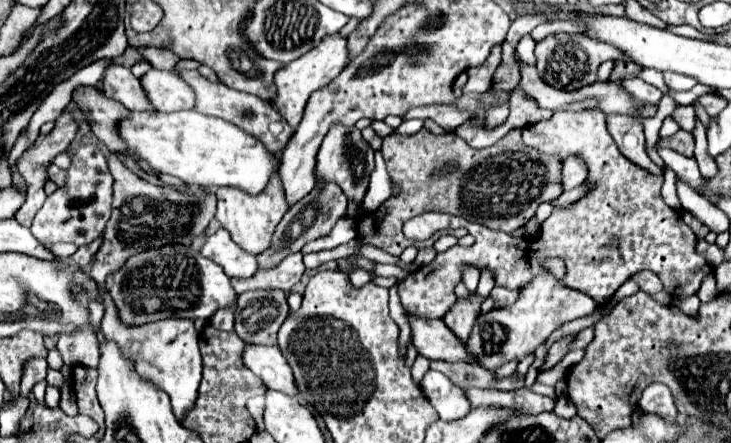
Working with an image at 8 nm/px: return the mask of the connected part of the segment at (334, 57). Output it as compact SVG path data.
M329 34L327 38L323 38L319 42L319 46L315 46L315 50L309 50L307 54L303 54L301 58L297 58L295 62L287 64L285 68L281 68L275 74L275 84L277 84L277 98L275 98L275 108L279 110L279 114L289 122L291 128L297 128L301 118L303 118L303 110L307 104L307 98L319 90L321 86L327 86L327 82L331 82L335 76L339 76L339 70L343 70L343 66L347 66L349 62L349 50L347 50L347 38L343 38L341 34Z

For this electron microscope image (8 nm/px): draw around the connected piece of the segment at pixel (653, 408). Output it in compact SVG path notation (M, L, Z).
M649 384L639 400L639 408L643 412L655 412L663 418L667 418L669 422L677 422L677 408L673 404L673 396L669 392L667 386L663 384Z

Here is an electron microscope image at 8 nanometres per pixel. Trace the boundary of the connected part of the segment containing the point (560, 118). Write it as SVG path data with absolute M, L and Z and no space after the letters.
M585 110L585 112L555 112L549 120L531 124L527 128L523 128L523 142L527 146L533 146L541 152L547 154L559 154L563 160L569 154L579 154L585 158L587 166L589 166L589 182L595 184L593 192L587 194L583 200L579 200L577 204L573 204L571 208L565 210L553 210L553 214L543 222L543 232L539 238L529 240L529 248L521 248L521 238L513 238L509 234L503 232L495 232L489 230L481 224L471 224L461 218L461 225L469 230L469 234L475 236L475 244L469 248L461 248L461 246L453 246L447 252L441 252L439 256L435 256L435 260L427 266L421 266L419 270L411 272L401 284L399 284L399 298L403 308L411 314L411 316L419 316L419 318L443 318L443 314L455 304L455 292L453 288L461 282L461 266L465 262L475 264L477 268L491 268L495 272L495 284L505 286L505 288L523 288L525 284L531 282L533 276L539 274L539 260L541 256L559 256L565 260L567 264L567 274L563 278L563 284L567 284L569 288L575 288L583 294L589 294L593 300L597 300L597 304L605 304L613 292L625 282L629 280L633 274L641 272L641 270L651 270L653 274L659 276L659 280L663 282L665 290L671 296L691 296L697 294L701 280L713 272L713 268L703 260L703 256L699 256L695 252L695 242L697 236L693 234L693 230L681 220L679 212L675 212L673 208L669 208L663 198L661 198L661 186L663 186L663 176L659 174L651 174L643 168L639 168L637 164L629 162L619 148L615 146L611 134L607 132L607 124L605 124L605 114L601 110Z

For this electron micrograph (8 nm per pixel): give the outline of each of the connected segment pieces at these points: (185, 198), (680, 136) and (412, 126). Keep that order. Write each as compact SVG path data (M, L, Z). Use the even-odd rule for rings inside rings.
M115 154L107 158L109 170L115 178L113 192L113 214L103 232L103 242L95 254L87 276L101 288L107 274L117 272L123 262L147 248L161 248L163 244L191 246L193 238L203 234L215 216L215 196L211 192L197 190L195 194L183 194L167 186L155 186L133 170L129 170Z
M679 130L677 134L673 134L671 138L667 140L659 140L661 146L667 146L683 156L693 156L693 136L691 132L685 132L685 130Z
M405 120L405 122L397 128L397 134L405 134L405 136L409 136L409 134L419 132L421 128L423 128L423 120Z

